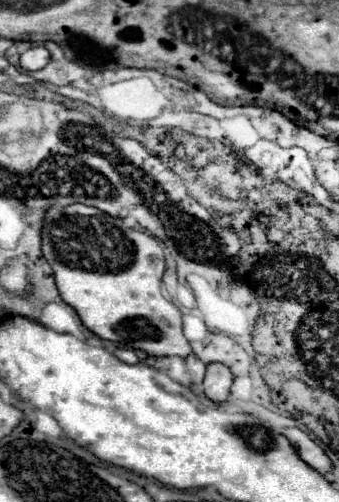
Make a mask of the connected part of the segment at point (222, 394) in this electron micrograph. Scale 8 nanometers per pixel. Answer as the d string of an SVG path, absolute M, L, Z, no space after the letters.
M211 363L207 367L207 375L203 381L203 391L205 395L215 401L215 403L223 403L229 397L229 389L233 385L233 373L227 365L223 363Z

